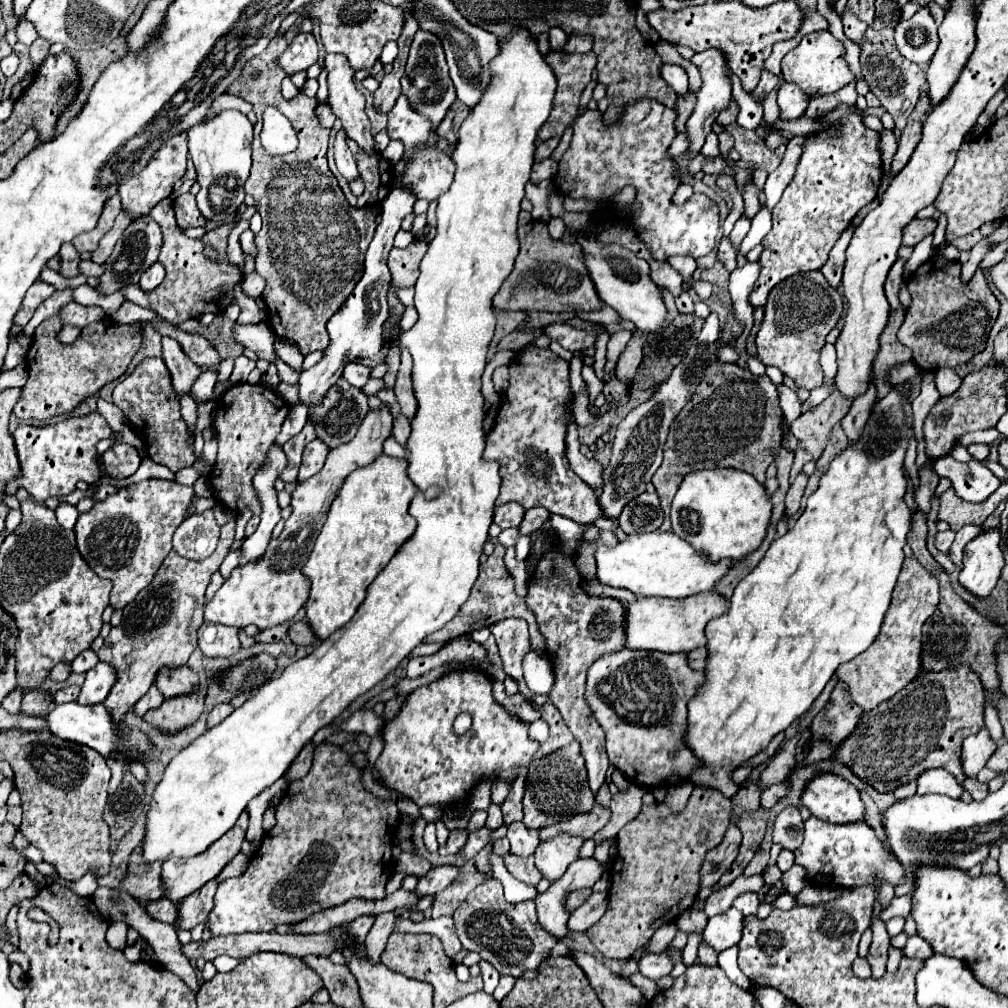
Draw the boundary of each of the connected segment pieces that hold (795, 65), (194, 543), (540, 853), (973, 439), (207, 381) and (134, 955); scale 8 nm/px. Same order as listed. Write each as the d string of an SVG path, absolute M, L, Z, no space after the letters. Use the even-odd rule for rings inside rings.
M828 30L806 34L800 40L800 44L782 58L782 74L784 74L784 80L800 86L800 90L804 94L808 94L810 98L822 96L822 94L832 94L854 80L854 76L844 60L844 44L840 40L836 40Z
M212 510L192 514L174 532L174 550L190 560L204 560L216 550L220 538L220 526L214 520Z
M564 834L540 842L534 854L536 868L542 872L546 880L556 882L566 872L570 862L578 858L582 844L584 840L580 840L578 836L564 836Z
M986 428L986 430L978 430L978 432L964 434L964 436L958 440L958 444L964 444L964 446L968 446L968 444L976 444L976 442L992 444L992 442L998 440L998 436L1000 436L1000 434L998 434L996 428Z
M212 370L202 372L202 374L194 380L194 384L192 384L192 396L194 396L194 400L196 400L198 404L212 400L212 396L214 396L214 386L216 386L216 372L212 372Z
M140 936L132 946L126 946L126 948L124 948L126 958L128 958L130 962L138 962L138 960L140 960L140 952L142 952L142 948L144 948L144 944L146 944L146 940Z

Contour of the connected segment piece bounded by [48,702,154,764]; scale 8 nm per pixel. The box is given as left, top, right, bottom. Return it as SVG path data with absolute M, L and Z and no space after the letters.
M78 702L56 704L56 708L48 714L48 726L52 734L56 734L58 738L90 746L98 750L104 758L120 752L128 764L144 762L144 756L148 756L154 750L154 744L148 740L148 736L140 728L124 728L122 724L112 722L112 714L108 712L104 704L90 704L90 706L78 704Z

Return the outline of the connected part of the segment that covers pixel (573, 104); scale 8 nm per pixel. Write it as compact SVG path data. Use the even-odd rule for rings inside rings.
M548 52L546 54L546 62L554 68L556 80L558 80L558 90L556 90L556 98L554 98L554 108L552 114L548 118L548 122L542 126L540 130L540 140L550 140L550 138L560 138L564 134L564 130L576 120L578 116L578 106L580 106L580 96L584 92L584 88L590 82L592 70L596 68L596 54L594 52L586 52L586 54L566 54L566 52Z

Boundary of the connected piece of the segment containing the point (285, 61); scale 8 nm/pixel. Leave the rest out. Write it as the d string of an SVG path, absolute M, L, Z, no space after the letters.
M306 32L296 34L296 38L292 40L292 44L278 58L280 66L284 68L284 72L288 76L294 74L294 72L306 70L308 66L316 64L316 60L318 60L318 44L316 44L316 38L314 38L314 34L306 34Z

